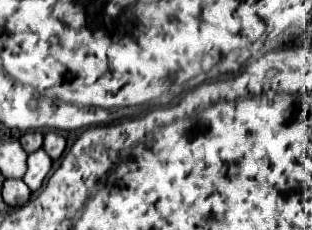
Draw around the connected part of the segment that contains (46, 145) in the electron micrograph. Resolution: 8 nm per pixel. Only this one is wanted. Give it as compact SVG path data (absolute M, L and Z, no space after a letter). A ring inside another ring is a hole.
M45 133L45 141L43 141L43 149L49 153L51 159L59 159L65 151L65 139L59 133Z

